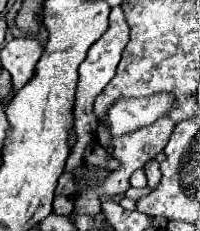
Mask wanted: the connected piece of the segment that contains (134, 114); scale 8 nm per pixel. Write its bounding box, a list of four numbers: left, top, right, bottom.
[105,94,173,136]

